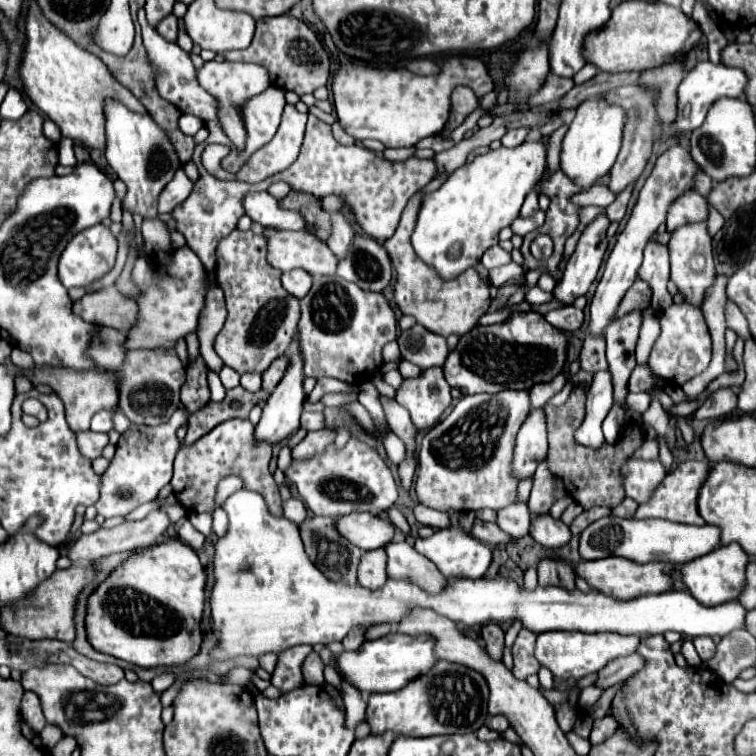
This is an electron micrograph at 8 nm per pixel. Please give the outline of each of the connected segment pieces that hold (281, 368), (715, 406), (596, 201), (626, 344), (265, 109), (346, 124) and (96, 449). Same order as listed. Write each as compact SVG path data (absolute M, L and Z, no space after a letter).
M280 356L278 360L274 360L270 364L270 368L262 374L262 388L268 390L268 392L272 392L276 388L278 380L282 380L282 372L286 372L286 358L284 356Z
M720 388L712 392L712 396L696 410L698 420L710 420L710 418L724 418L736 410L738 396L730 388Z
M594 184L588 192L574 194L572 200L574 200L574 204L580 204L580 206L594 204L594 206L606 208L608 204L612 204L612 202L616 200L616 194L612 194L612 192L608 190L608 186L604 186L604 184Z
M632 310L620 320L612 322L610 328L606 328L606 358L610 364L612 380L614 380L614 400L618 400L624 406L626 394L628 394L628 378L636 366L634 348L638 340L642 324L642 310Z
M272 86L248 102L248 110L244 110L244 124L248 132L244 154L254 154L274 138L284 104L284 90Z
M452 56L434 76L418 76L406 68L376 68L362 62L344 62L332 80L332 94L338 122L346 134L358 142L374 138L386 148L400 148L416 146L422 138L444 130L450 116L450 94L458 84L468 84L476 98L494 90L482 60Z
M76 432L76 440L78 440L78 450L82 452L82 456L86 456L88 460L96 460L102 452L102 448L108 444L108 436L100 434L100 432Z

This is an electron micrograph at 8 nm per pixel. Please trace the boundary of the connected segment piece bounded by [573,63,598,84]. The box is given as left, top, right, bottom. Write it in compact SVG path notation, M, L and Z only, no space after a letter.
M585 64L585 66L573 77L575 84L583 84L584 82L593 78L597 73L597 68L592 64Z

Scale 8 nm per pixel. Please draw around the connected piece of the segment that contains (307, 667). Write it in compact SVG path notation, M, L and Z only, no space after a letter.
M312 652L304 662L304 680L322 686L324 684L324 674L322 672L324 672L324 662L318 656L318 652Z

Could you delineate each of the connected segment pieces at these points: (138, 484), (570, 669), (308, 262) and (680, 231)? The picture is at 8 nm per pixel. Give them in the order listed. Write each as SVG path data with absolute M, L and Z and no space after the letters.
M180 408L174 412L174 416L166 424L160 424L160 426L130 424L130 428L120 436L120 440L116 444L116 454L110 460L110 466L106 468L106 472L102 476L100 498L96 502L96 510L100 516L104 516L104 518L126 516L140 504L150 502L158 496L158 492L172 478L172 462L180 448L176 430L186 422L188 416L190 416L190 412Z
M542 632L536 640L536 658L540 664L552 670L556 678L582 678L586 674L602 670L610 660L628 656L636 652L640 644L640 636L618 636L612 632L598 632L598 634L586 634L586 632Z
M264 232L268 238L268 262L288 272L302 268L312 276L334 274L338 258L330 252L328 244L310 232Z
M706 222L686 224L686 226L676 228L672 232L668 248L670 248L670 264L672 264L670 280L676 284L686 304L694 304L694 308L702 308L704 296L716 280L716 268L714 268L714 258L712 258L712 238L708 236Z

